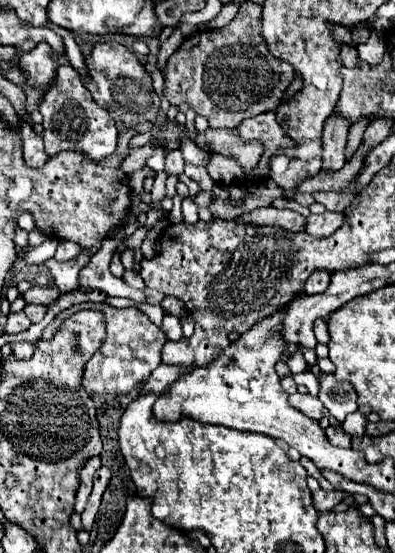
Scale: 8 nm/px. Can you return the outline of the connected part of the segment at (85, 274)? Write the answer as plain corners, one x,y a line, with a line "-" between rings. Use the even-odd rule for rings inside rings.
120,228
118,232
114,232
108,240
102,242
102,248
92,256
90,264
86,268
80,270
78,282
82,286
90,286
94,290
102,290
108,296
120,296
120,298
130,298
138,304
146,302
146,296
142,290
134,290
130,286
126,286
120,278
114,278
108,270
108,264
116,252
116,248
120,246
122,238
124,238
124,228

